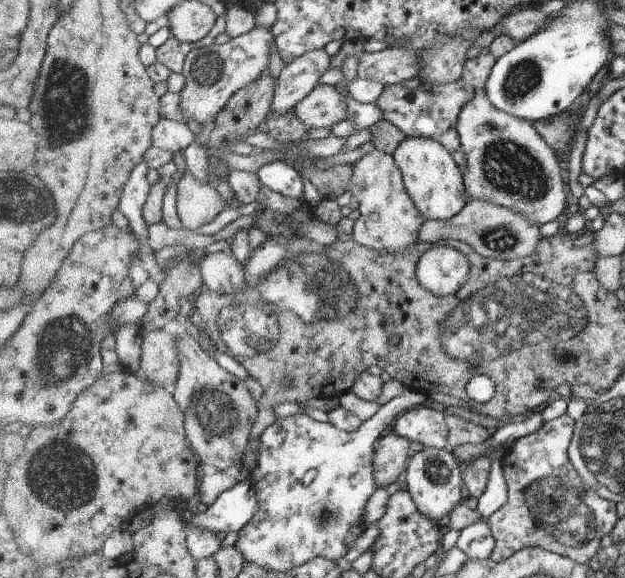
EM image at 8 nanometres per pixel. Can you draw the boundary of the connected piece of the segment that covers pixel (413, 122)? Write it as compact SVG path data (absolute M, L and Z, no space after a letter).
M417 78L383 87L381 97L375 105L383 111L383 119L390 121L405 133L406 137L429 137L444 144L448 151L460 149L457 131L457 119L464 105L467 105L476 94L473 86L465 85L462 80L445 85L429 85Z

